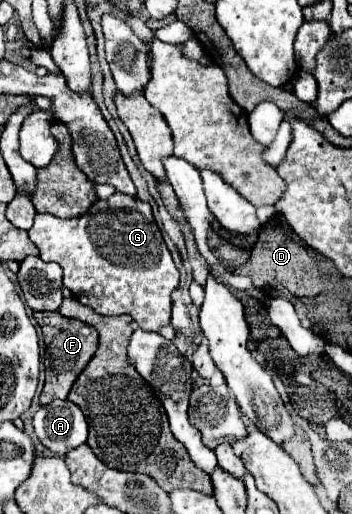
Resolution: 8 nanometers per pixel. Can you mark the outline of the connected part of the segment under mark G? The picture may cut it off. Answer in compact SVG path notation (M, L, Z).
M116 192L106 200L96 200L86 214L72 220L60 220L50 214L36 214L28 236L38 246L42 260L54 260L62 266L64 286L74 294L74 298L78 298L78 302L106 316L130 314L144 330L158 332L162 326L171 323L172 290L178 286L180 274L154 222L150 204L140 202L138 198L126 198L124 194Z

